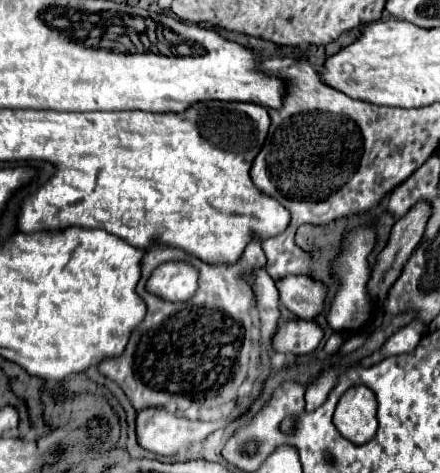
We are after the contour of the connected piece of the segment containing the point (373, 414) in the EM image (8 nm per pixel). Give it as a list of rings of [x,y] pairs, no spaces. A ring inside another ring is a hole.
[[[351,387],[337,403],[333,423],[355,445],[373,439],[377,431],[377,399],[367,387]]]

